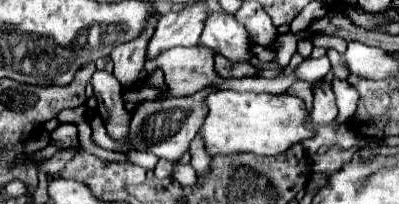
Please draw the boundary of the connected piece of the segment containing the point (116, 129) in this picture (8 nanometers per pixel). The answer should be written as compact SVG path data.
M97 70L91 76L91 86L95 90L95 98L99 102L99 116L105 122L105 128L109 136L115 140L127 138L127 126L131 114L125 110L123 100L121 100L121 84L115 80L113 74Z

